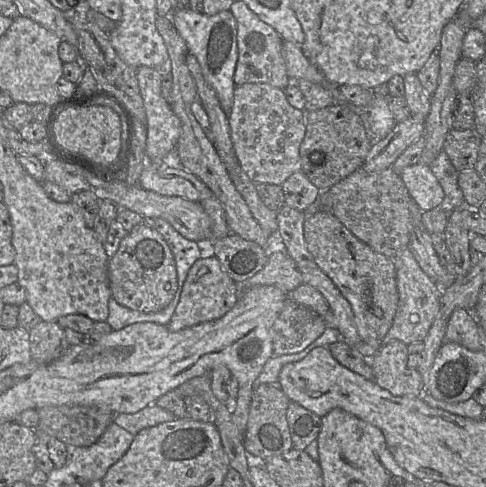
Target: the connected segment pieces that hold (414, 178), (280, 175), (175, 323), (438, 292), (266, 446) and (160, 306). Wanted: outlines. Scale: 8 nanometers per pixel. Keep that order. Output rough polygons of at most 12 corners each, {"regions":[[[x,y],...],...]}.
{"regions":[[[419,162],[400,176],[421,211],[446,204],[430,166]],[[266,83],[234,89],[234,152],[252,182],[302,170],[304,110]],[[216,256],[198,259],[167,327],[217,320],[239,285]],[[408,247],[393,259],[398,307],[380,347],[423,342],[443,290]],[[278,384],[253,391],[244,447],[270,459],[293,448],[290,401]],[[143,221],[108,261],[112,297],[146,313],[178,287],[165,239]]]}

